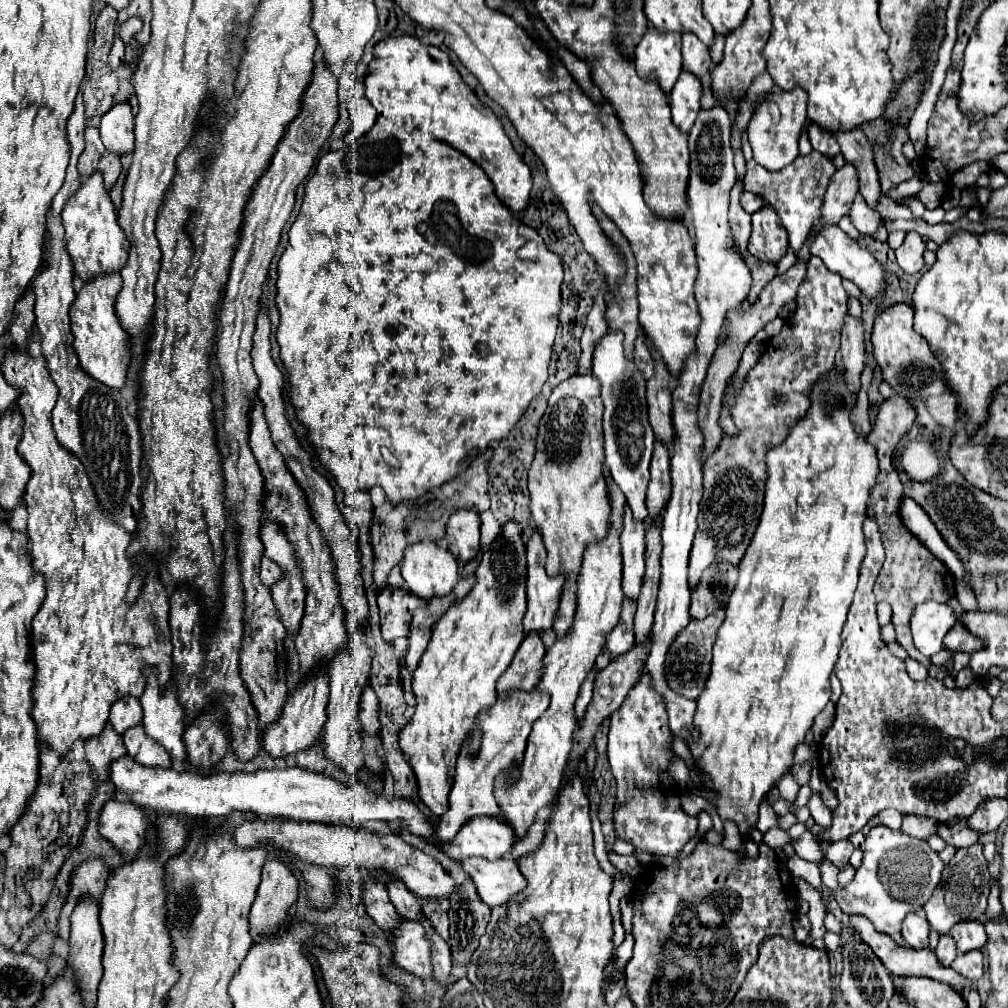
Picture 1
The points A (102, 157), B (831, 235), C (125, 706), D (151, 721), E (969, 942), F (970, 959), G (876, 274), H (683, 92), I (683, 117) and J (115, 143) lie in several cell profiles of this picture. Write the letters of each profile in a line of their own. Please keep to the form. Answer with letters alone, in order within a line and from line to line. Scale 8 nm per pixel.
A
B G
C
D
E
F
H I
J

